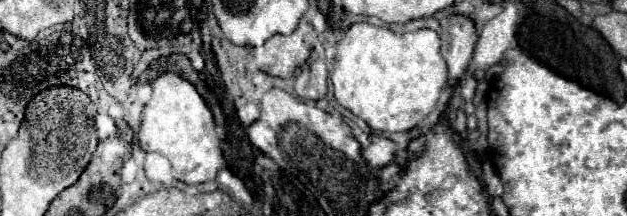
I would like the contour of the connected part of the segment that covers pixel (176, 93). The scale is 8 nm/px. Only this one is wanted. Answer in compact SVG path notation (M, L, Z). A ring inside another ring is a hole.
M164 73L160 75L156 81L152 81L152 99L148 101L148 105L144 107L144 119L138 131L138 143L144 151L154 151L164 155L172 169L174 169L174 177L182 183L204 183L204 181L214 181L224 159L222 159L222 151L220 151L220 141L216 137L215 122L212 119L210 109L206 107L204 99L200 97L200 93L194 89L194 85L182 77L178 77L176 73Z

